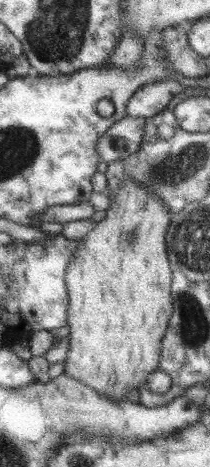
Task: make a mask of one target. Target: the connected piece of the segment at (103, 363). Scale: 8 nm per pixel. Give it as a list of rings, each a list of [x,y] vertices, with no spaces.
[[[131,176],[125,178],[121,190],[118,195],[114,195],[114,203],[109,211],[107,211],[106,218],[97,223],[94,229],[87,235],[85,244],[79,248],[79,253],[74,257],[68,271],[68,284],[70,287],[71,307],[70,307],[70,348],[68,357],[65,363],[65,371],[67,374],[85,381],[89,386],[94,387],[103,396],[115,401],[127,401],[130,391],[135,388],[141,389],[141,386],[147,386],[149,375],[153,371],[161,369],[163,359],[164,341],[167,332],[170,329],[171,320],[176,310],[174,291],[172,285],[174,284],[174,266],[171,263],[170,247],[167,241],[169,229],[173,225],[173,210],[163,199],[160,199],[155,193],[151,193],[149,188],[141,186],[137,180],[133,180]]]

